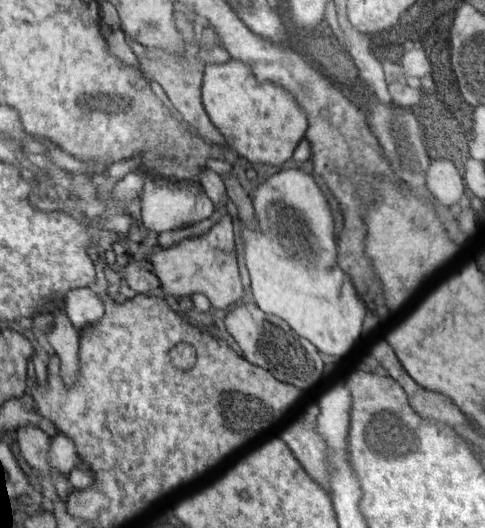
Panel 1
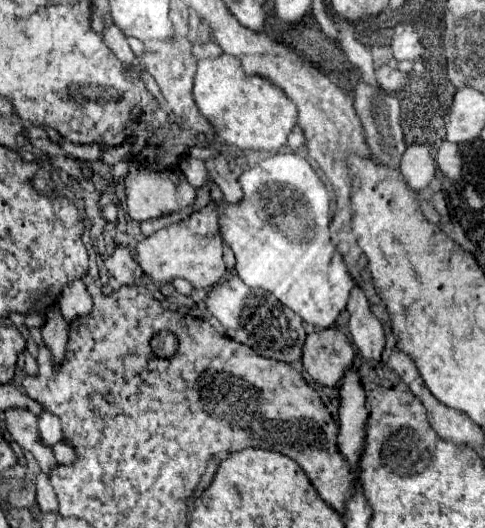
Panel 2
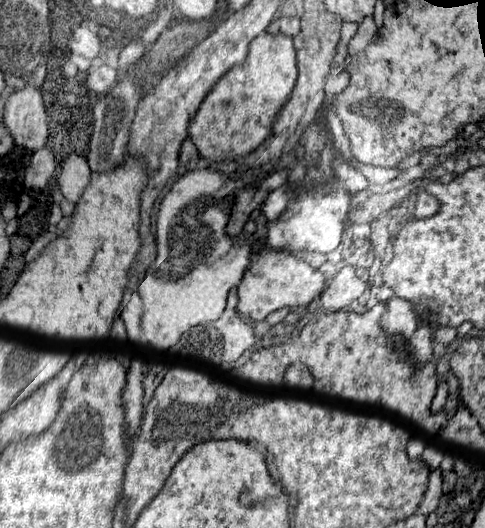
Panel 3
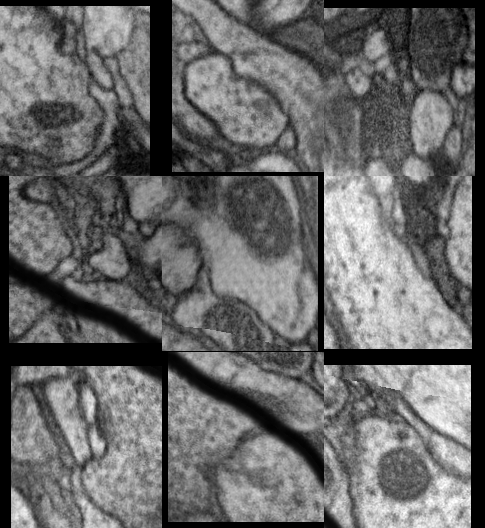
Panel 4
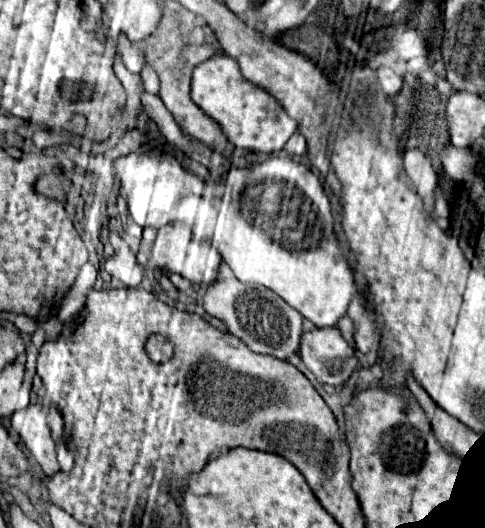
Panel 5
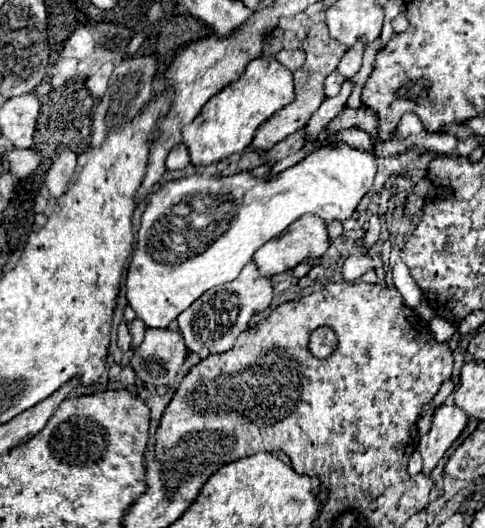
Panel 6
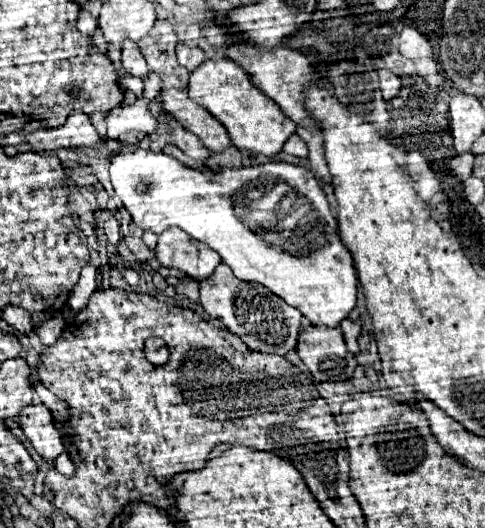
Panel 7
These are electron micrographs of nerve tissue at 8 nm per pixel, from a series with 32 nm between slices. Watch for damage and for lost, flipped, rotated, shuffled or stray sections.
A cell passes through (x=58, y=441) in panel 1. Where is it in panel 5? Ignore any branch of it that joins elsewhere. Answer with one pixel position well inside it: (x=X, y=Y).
(x=55, y=421)

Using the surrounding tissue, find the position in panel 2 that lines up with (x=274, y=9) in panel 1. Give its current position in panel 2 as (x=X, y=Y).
(x=261, y=4)

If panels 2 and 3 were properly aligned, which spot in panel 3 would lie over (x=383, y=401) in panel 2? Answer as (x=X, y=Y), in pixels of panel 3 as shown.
(x=107, y=377)

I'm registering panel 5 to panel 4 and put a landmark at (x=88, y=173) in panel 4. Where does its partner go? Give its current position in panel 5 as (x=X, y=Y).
(x=112, y=155)

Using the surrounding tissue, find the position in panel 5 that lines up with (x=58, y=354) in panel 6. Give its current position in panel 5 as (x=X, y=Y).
(x=432, y=359)

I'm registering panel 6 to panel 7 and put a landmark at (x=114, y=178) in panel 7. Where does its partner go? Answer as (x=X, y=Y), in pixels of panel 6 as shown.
(x=372, y=176)

